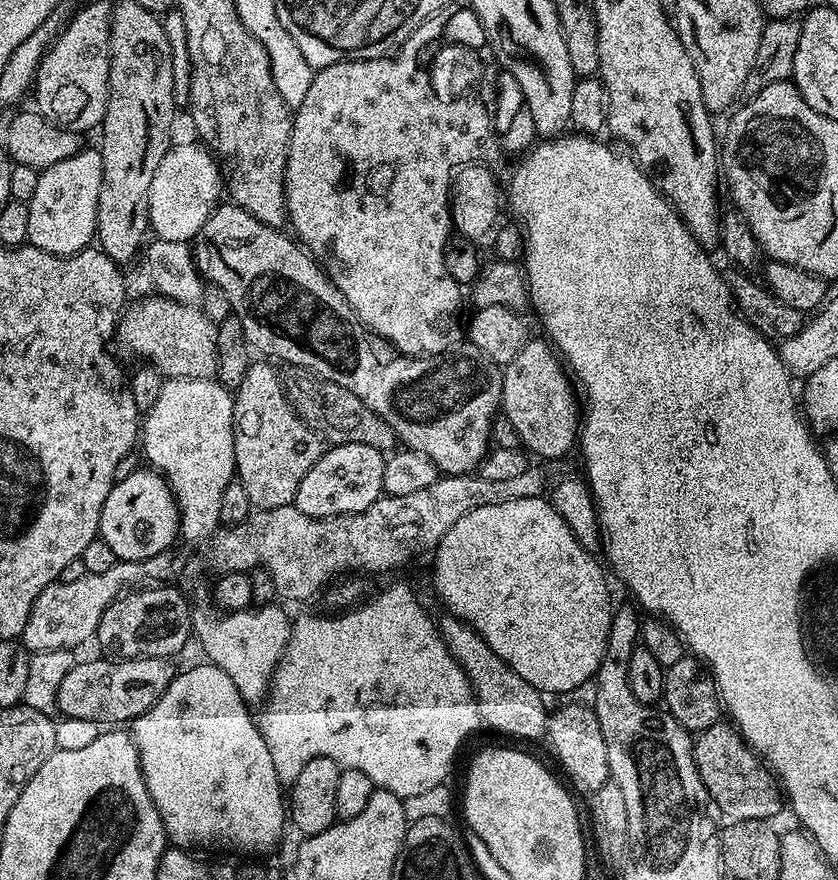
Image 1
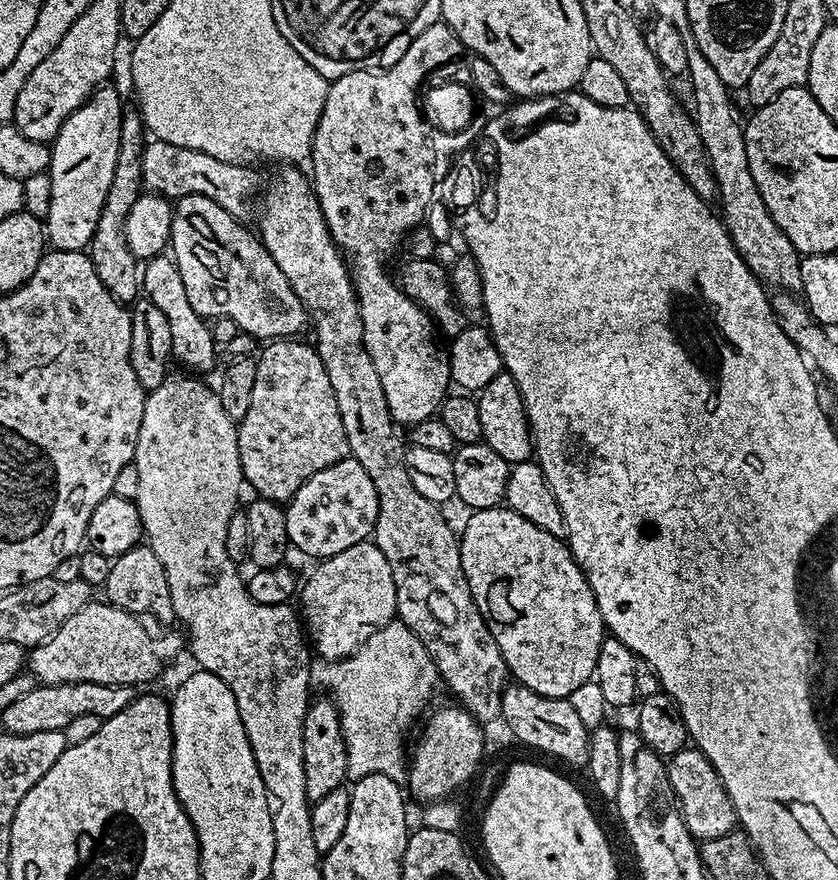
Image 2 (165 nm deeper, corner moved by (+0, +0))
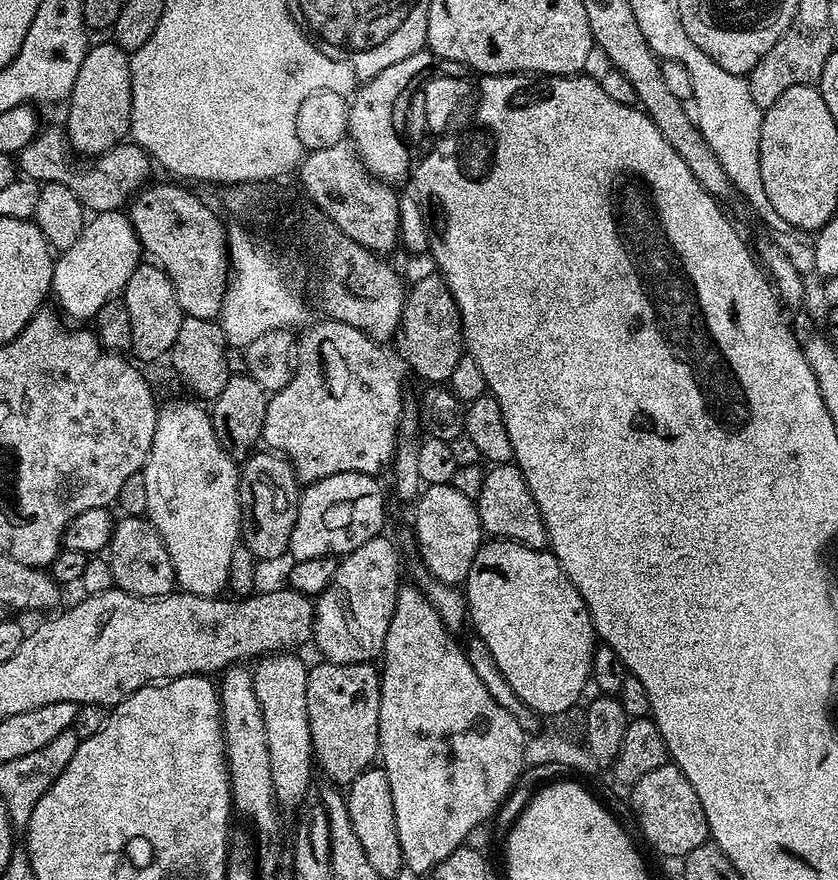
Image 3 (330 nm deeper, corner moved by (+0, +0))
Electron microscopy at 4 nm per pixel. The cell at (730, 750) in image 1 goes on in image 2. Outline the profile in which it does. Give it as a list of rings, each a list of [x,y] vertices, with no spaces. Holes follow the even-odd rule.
[[[685,746],[678,754],[667,757],[666,763],[668,781],[676,795],[676,803],[679,804],[682,818],[696,841],[722,838],[722,834],[731,832],[737,827],[734,806],[706,754],[702,754],[695,746]]]

